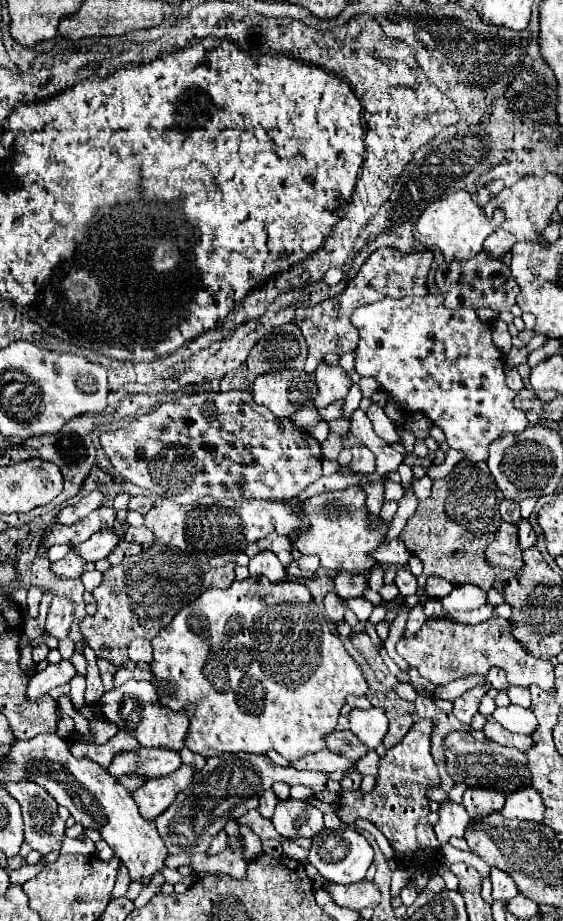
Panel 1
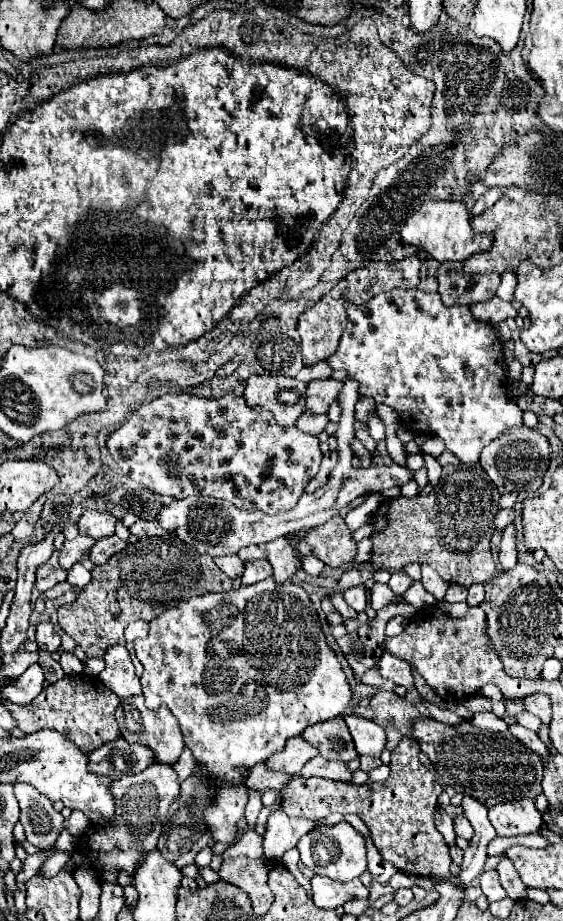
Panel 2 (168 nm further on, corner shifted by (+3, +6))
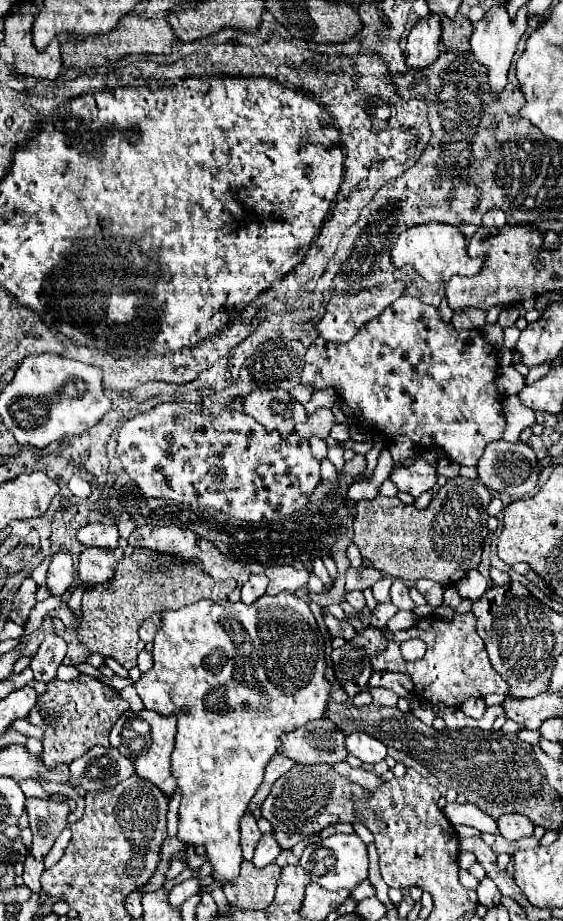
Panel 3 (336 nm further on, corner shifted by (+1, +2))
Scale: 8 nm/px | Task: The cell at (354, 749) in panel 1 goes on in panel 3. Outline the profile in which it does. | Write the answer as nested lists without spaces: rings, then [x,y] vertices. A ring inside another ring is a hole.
[[[321,718],[281,736],[281,748],[277,752],[297,764],[343,762],[347,756],[345,734],[331,720]]]

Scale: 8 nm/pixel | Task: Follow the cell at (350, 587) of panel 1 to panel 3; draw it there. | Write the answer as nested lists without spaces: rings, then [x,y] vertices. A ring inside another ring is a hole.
[[[361,566],[361,568],[349,568],[347,570],[347,584],[345,588],[351,590],[365,590],[371,588],[377,580],[381,580],[383,574],[371,566]]]

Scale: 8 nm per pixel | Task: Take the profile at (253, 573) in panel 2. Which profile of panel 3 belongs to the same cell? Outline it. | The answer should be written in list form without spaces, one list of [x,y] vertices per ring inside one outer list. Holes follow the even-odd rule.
[[[259,574],[259,576],[251,576],[245,584],[243,584],[243,588],[241,588],[241,600],[245,602],[245,604],[253,604],[261,594],[265,594],[265,590],[267,590],[267,580],[265,580],[265,576],[263,574]]]

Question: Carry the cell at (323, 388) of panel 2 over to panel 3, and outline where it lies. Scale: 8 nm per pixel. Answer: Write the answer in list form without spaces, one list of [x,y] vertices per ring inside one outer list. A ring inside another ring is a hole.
[[[319,408],[305,422],[305,438],[317,436],[317,438],[325,440],[329,436],[329,430],[333,428],[333,424],[335,424],[333,412],[329,408]]]

